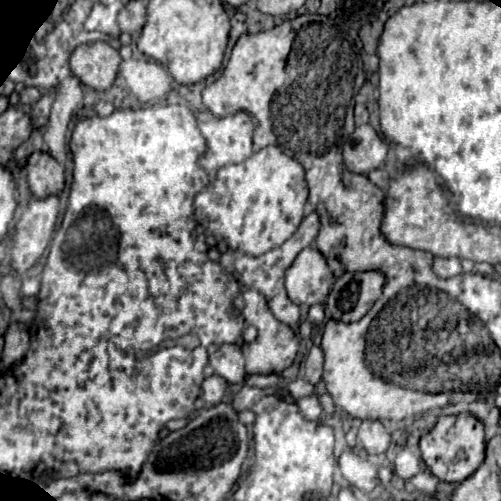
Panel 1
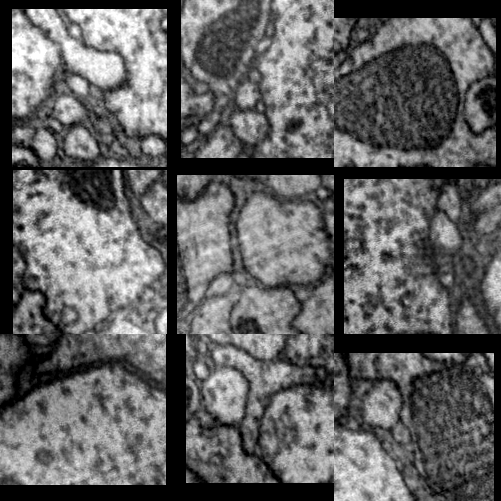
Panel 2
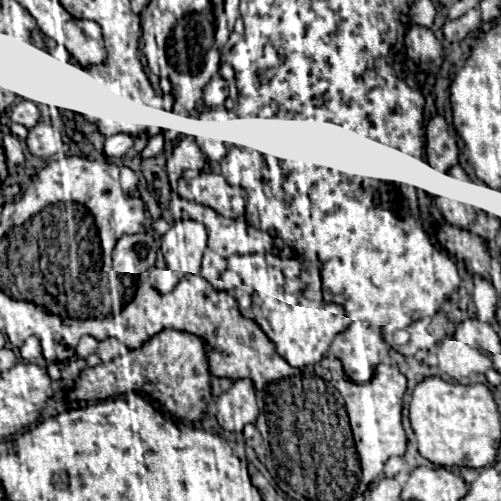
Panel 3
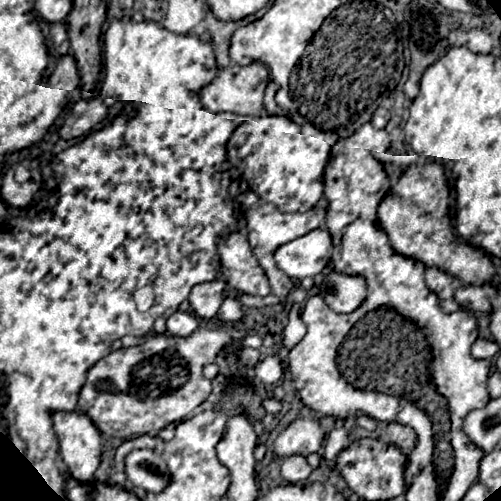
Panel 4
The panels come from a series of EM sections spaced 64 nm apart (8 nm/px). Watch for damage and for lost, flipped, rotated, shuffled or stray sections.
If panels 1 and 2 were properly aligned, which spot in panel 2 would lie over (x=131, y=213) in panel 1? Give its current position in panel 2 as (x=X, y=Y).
(x=73, y=218)

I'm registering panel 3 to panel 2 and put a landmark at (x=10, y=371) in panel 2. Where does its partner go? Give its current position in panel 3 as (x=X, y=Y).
(x=26, y=402)

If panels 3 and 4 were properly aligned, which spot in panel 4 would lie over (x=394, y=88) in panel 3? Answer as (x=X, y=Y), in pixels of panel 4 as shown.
(x=66, y=183)

